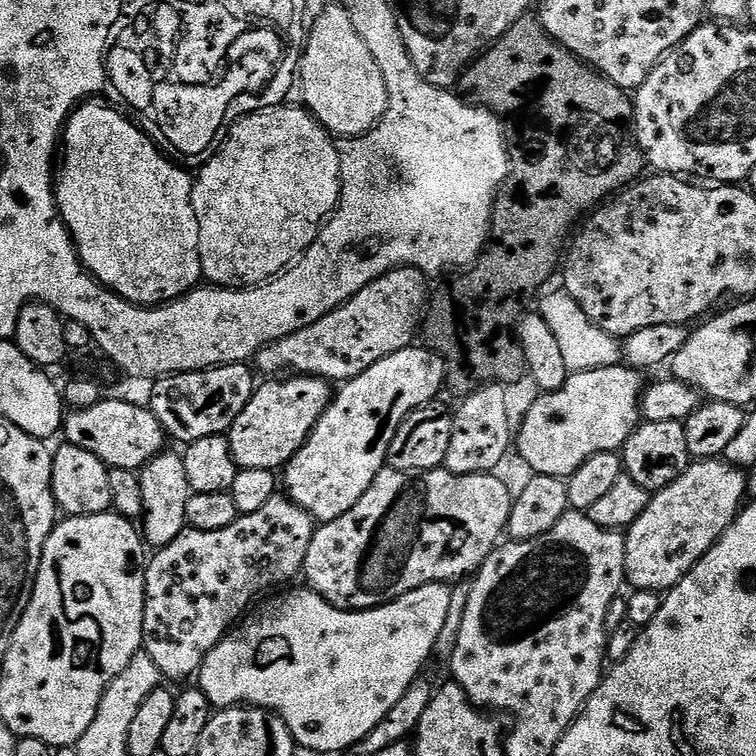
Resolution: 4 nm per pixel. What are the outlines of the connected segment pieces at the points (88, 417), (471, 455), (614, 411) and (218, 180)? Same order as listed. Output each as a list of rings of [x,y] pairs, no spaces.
[[[99,400],[86,410],[72,410],[67,413],[62,429],[65,441],[82,450],[90,450],[109,468],[137,470],[148,464],[155,456],[165,451],[166,433],[151,407],[131,404],[128,400]]]
[[[487,384],[484,388],[470,393],[459,401],[460,409],[454,412],[454,434],[450,434],[450,450],[446,450],[443,467],[453,474],[489,474],[497,471],[496,467],[504,460],[508,447],[514,444],[514,420],[508,417],[508,396],[503,387],[498,384]]]
[[[617,366],[599,368],[585,372],[573,372],[568,380],[553,392],[543,393],[528,408],[524,421],[518,424],[518,448],[520,456],[532,467],[531,471],[538,476],[558,476],[567,478],[594,454],[603,452],[620,452],[624,443],[631,438],[641,423],[640,398],[646,387],[641,373],[635,368]]]
[[[284,104],[275,112],[262,111],[261,116],[244,121],[243,124],[233,126],[232,141],[221,153],[216,154],[195,173],[193,188],[194,214],[198,218],[198,249],[201,250],[201,270],[206,276],[223,276],[225,278],[239,278],[245,286],[250,283],[252,276],[270,278],[283,274],[304,255],[305,250],[318,238],[321,228],[324,227],[329,216],[336,211],[340,202],[340,158],[341,149],[336,148],[337,141],[329,131],[315,119],[304,106],[292,108]]]

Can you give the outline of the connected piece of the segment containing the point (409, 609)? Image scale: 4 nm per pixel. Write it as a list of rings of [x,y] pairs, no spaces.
[[[444,582],[427,584],[418,590],[410,590],[410,594],[402,594],[402,598],[392,600],[389,604],[383,604],[377,608],[365,608],[363,612],[338,608],[331,600],[321,596],[311,587],[303,587],[296,588],[285,596],[274,597],[269,604],[262,605],[256,613],[253,611],[239,626],[233,627],[220,644],[214,646],[210,654],[206,654],[198,673],[198,687],[206,694],[208,703],[213,709],[251,706],[276,713],[284,719],[286,726],[292,731],[292,737],[301,749],[309,748],[312,752],[344,752],[348,748],[349,751],[355,749],[356,745],[366,738],[366,734],[370,734],[370,730],[374,730],[374,726],[378,726],[378,722],[382,722],[382,718],[390,714],[390,710],[394,710],[398,698],[402,698],[402,694],[406,694],[409,686],[423,673],[420,671],[423,670],[424,663],[431,658],[432,651],[435,650],[436,643],[439,642],[440,635],[448,624],[448,615],[452,612],[452,592],[448,589],[451,587]]]

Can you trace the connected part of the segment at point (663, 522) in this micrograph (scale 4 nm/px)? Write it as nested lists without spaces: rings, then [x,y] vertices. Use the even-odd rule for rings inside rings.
[[[723,458],[689,463],[688,469],[677,480],[670,482],[670,486],[655,493],[645,503],[640,515],[628,525],[624,536],[626,546],[624,575],[627,583],[633,584],[631,587],[635,591],[659,594],[667,593],[669,588],[675,588],[676,584],[682,582],[686,574],[690,574],[692,567],[708,554],[708,551],[720,541],[727,528],[735,522],[742,511],[747,491],[747,475],[733,464],[726,463]]]

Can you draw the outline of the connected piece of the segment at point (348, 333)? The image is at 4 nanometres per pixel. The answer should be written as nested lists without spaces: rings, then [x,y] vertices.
[[[395,268],[387,272],[358,290],[342,306],[318,318],[318,322],[262,349],[255,357],[255,367],[268,372],[264,374],[320,376],[329,382],[353,380],[374,366],[374,362],[409,347],[415,336],[417,339],[430,300],[428,280],[417,268]]]

